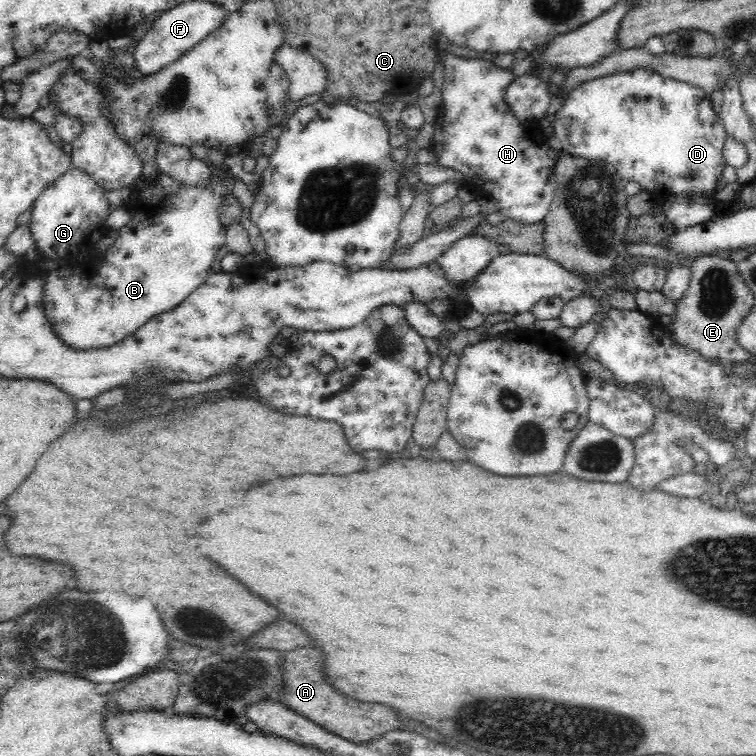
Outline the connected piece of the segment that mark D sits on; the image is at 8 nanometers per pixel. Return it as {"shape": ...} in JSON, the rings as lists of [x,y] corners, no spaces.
{"shape":[[[634,68],[634,70],[624,70],[624,72],[616,72],[605,77],[595,78],[588,82],[583,82],[576,90],[572,90],[572,94],[564,100],[562,108],[556,113],[556,121],[554,122],[554,133],[562,146],[562,152],[570,156],[581,157],[590,162],[604,162],[612,166],[620,178],[624,180],[634,180],[638,182],[641,188],[652,192],[652,194],[662,194],[665,199],[670,194],[685,194],[685,196],[710,196],[714,198],[716,182],[718,178],[722,178],[722,170],[726,166],[722,155],[722,146],[724,146],[724,138],[727,136],[725,127],[723,126],[722,117],[719,119],[714,113],[711,99],[700,88],[692,86],[687,82],[680,82],[674,78],[664,77],[649,68]]]}

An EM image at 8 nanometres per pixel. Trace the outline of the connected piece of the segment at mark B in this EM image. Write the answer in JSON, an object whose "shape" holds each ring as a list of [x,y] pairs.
{"shape":[[[212,170],[211,180],[207,182],[205,187],[187,186],[182,187],[178,185],[172,177],[160,173],[159,177],[156,177],[153,181],[142,181],[142,179],[136,180],[136,184],[131,188],[130,202],[125,205],[125,209],[130,213],[131,219],[124,228],[120,230],[120,238],[116,242],[109,246],[104,260],[96,262],[96,266],[92,266],[92,274],[88,278],[82,278],[82,282],[76,284],[76,270],[56,270],[56,266],[50,270],[50,273],[44,278],[44,292],[42,292],[42,311],[46,315],[46,319],[50,321],[52,325],[52,331],[56,333],[56,337],[60,338],[65,345],[68,345],[71,349],[79,351],[103,349],[124,340],[127,336],[130,336],[133,332],[136,332],[144,323],[147,323],[150,319],[163,312],[176,308],[185,298],[188,298],[189,294],[192,294],[193,290],[196,290],[212,273],[212,265],[214,264],[214,258],[218,256],[220,248],[225,244],[226,230],[218,219],[218,210],[222,206],[222,198],[228,194],[228,179],[222,177],[218,170]]]}

